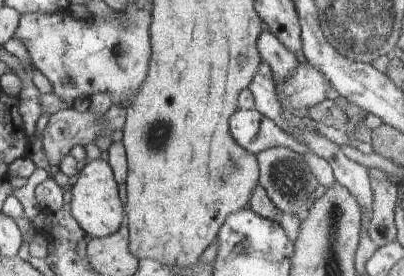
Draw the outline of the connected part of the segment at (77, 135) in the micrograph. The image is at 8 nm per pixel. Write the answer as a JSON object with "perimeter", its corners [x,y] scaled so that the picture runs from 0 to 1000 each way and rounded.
{"perimeter":[[[153,388],[126,417],[109,471],[106,536],[124,601],[146,601],[153,565],[188,525],[215,529],[257,471],[260,424],[235,406],[196,409],[183,388]]]}

